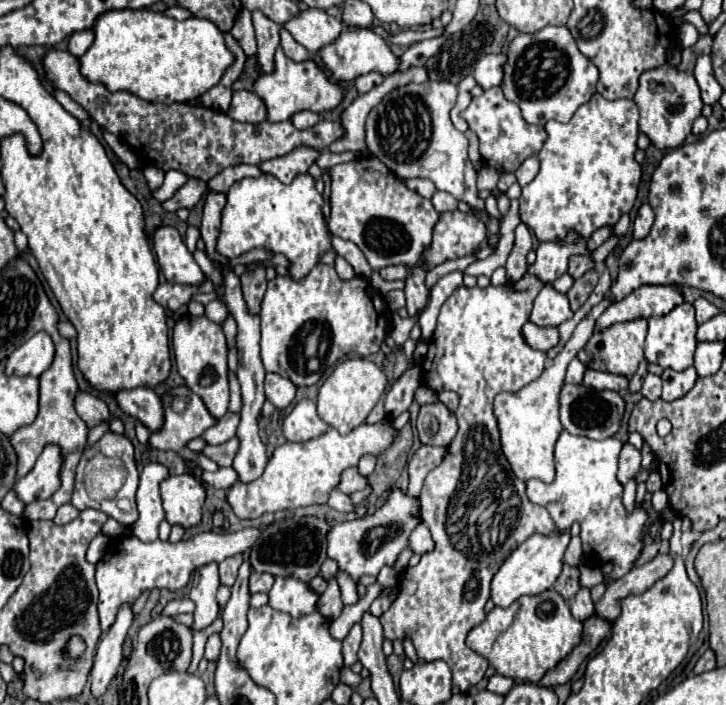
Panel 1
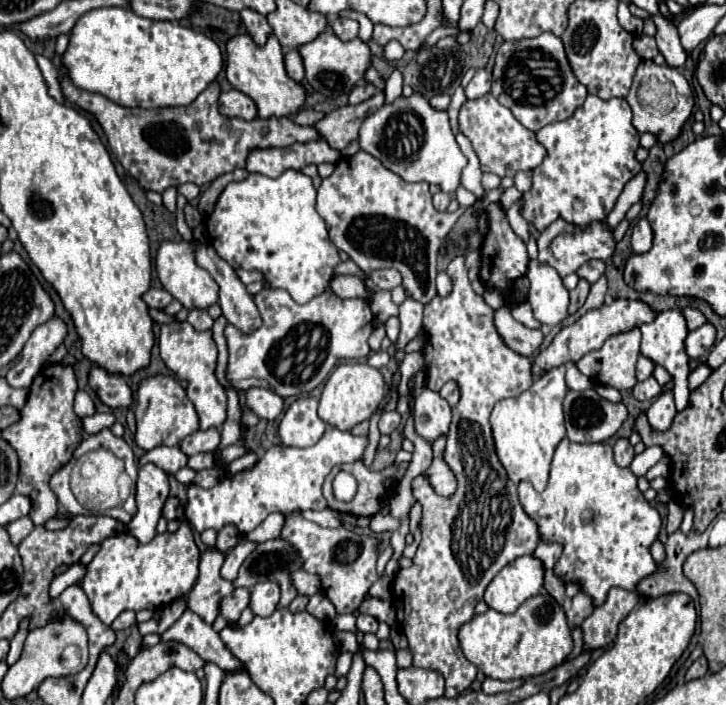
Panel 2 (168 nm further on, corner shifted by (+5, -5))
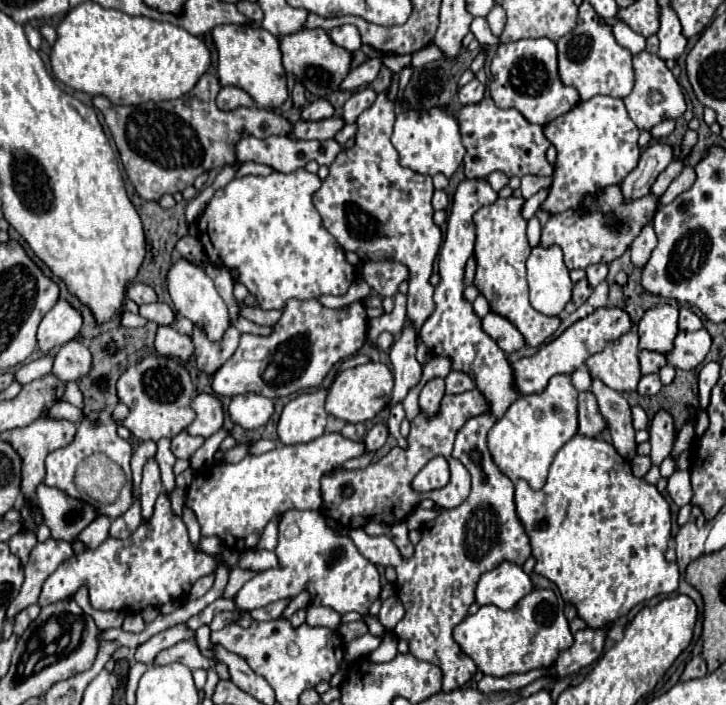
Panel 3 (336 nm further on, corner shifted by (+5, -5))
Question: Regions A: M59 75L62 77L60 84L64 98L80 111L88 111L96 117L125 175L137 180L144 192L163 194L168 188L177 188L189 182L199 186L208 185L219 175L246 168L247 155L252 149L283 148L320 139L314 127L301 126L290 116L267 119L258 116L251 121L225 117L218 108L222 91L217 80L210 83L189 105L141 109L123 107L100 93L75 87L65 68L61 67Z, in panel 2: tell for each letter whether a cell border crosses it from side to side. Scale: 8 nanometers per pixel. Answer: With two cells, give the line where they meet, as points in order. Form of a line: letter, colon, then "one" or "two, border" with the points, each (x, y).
A: one

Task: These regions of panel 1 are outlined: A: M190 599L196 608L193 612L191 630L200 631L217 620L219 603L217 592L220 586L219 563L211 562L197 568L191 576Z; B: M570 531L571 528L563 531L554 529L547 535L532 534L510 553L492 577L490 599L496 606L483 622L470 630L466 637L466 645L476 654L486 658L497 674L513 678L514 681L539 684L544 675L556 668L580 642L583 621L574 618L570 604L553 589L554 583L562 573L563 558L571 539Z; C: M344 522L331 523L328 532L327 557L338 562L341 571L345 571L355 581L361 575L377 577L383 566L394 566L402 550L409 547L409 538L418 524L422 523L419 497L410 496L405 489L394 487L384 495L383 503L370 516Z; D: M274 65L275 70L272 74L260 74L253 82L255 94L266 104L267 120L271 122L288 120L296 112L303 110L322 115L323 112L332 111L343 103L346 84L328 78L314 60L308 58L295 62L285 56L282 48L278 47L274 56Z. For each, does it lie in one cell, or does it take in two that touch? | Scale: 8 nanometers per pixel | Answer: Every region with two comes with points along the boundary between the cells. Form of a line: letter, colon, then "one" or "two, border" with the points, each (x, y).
A: one
B: two, border (552, 587), (534, 595), (521, 595), (506, 607), (496, 606)
C: one
D: one

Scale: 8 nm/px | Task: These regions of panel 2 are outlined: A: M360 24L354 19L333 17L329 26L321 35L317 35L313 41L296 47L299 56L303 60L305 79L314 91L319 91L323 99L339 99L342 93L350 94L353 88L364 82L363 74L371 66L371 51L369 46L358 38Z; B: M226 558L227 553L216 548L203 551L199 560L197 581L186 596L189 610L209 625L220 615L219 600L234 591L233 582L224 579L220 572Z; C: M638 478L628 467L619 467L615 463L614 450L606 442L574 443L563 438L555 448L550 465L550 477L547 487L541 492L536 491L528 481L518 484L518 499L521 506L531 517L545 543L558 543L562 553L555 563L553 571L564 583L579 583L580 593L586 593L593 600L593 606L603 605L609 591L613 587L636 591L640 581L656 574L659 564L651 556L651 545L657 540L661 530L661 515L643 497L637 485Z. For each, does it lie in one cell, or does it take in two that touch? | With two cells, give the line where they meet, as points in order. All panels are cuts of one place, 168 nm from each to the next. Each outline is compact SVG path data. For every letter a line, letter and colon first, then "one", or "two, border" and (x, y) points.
A: two, border (329, 25), (344, 41), (357, 38)
B: one
C: one

